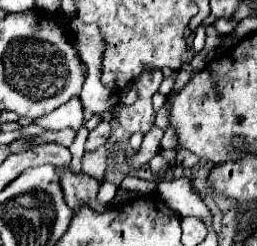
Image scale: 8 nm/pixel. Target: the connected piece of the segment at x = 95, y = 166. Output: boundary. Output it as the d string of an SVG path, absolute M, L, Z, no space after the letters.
M106 145L98 147L98 149L92 151L92 153L84 153L82 171L84 171L86 175L90 175L90 177L96 177L96 179L104 181L108 157L110 157L110 153L108 153L108 147L106 147Z

